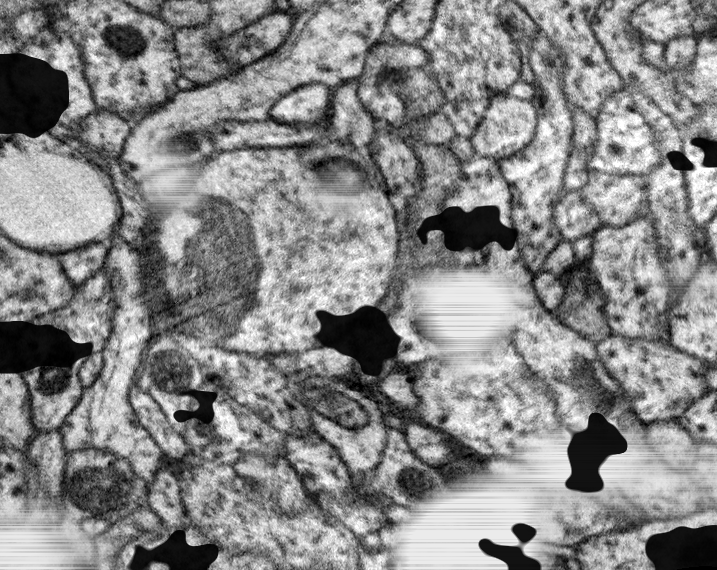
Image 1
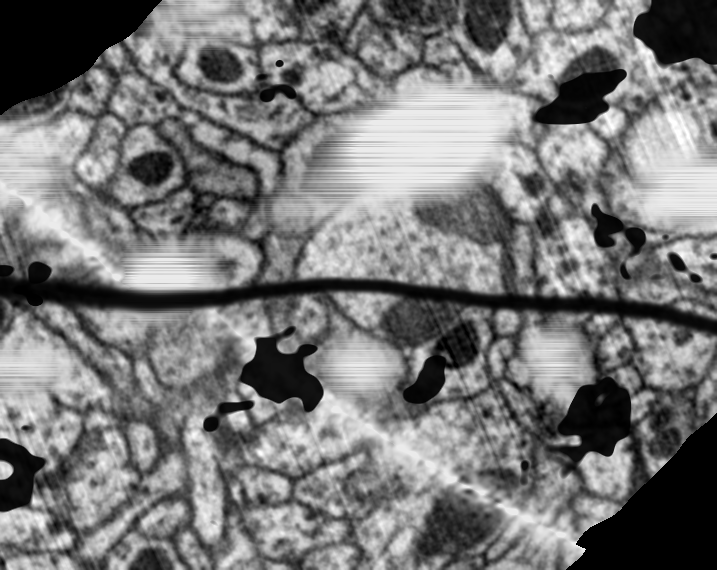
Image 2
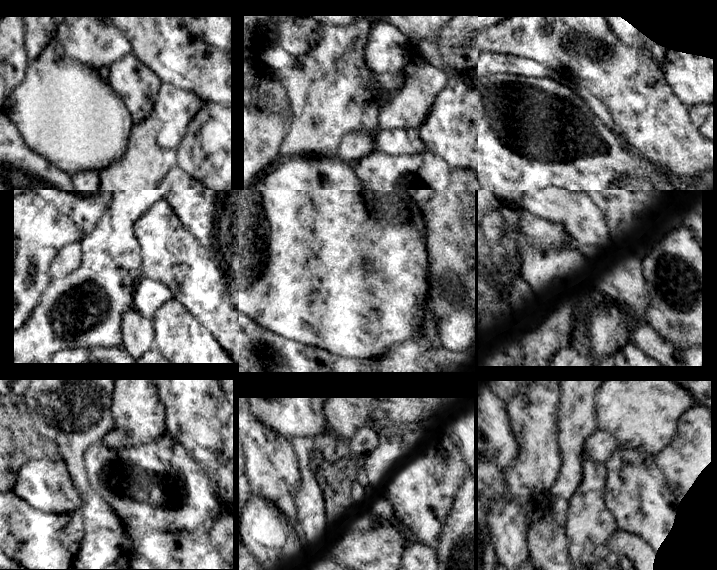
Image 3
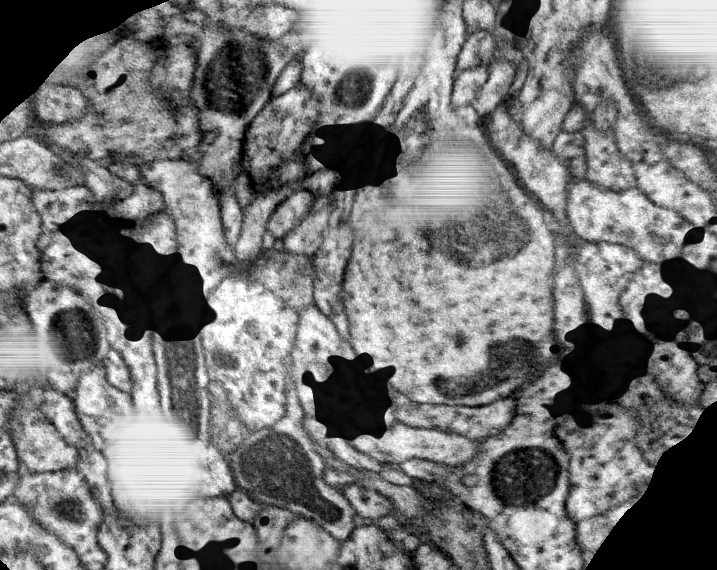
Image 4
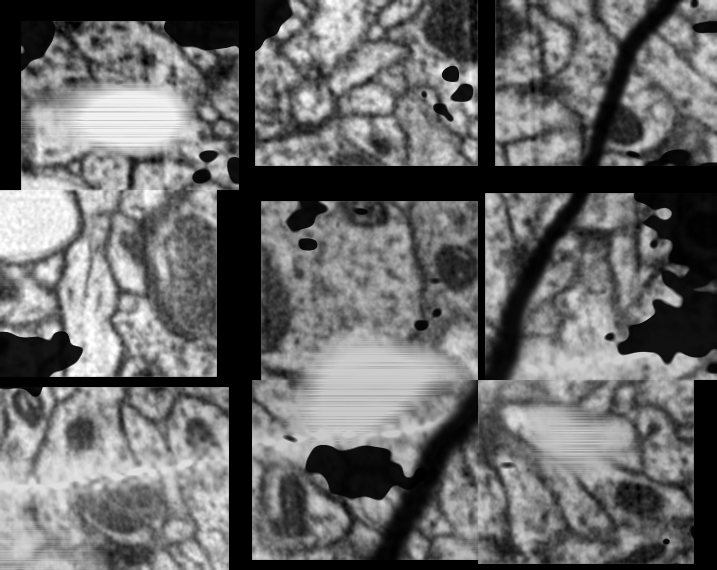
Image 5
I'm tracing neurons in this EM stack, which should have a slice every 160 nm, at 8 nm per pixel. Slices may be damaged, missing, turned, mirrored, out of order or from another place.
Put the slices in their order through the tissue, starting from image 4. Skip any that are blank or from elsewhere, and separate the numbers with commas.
4, 1, 5, 3, 2

